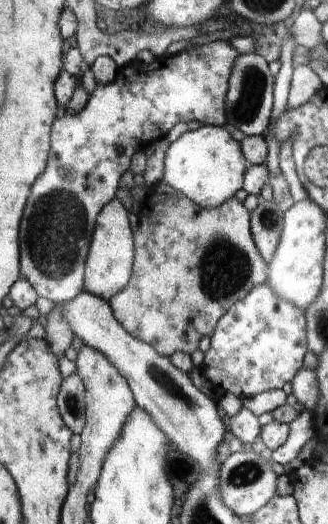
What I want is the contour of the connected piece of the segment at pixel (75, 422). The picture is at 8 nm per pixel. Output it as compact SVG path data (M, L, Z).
M77 372L71 373L60 385L56 402L65 425L73 434L80 434L86 424L85 386Z

